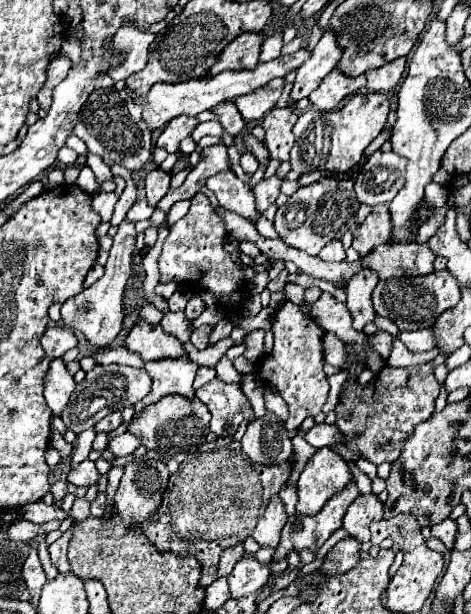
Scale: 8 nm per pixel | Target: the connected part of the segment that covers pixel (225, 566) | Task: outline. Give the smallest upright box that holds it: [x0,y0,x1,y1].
[217,544,243,576]

